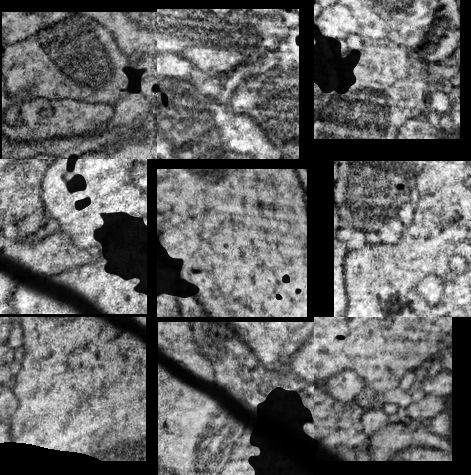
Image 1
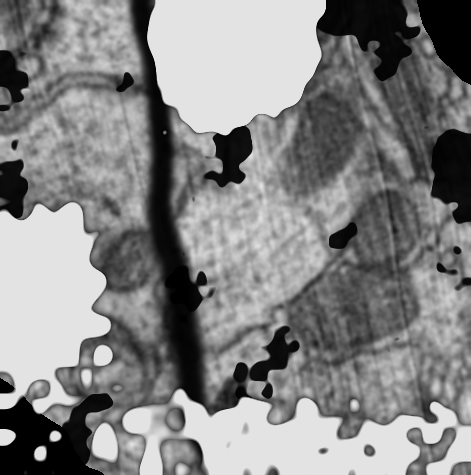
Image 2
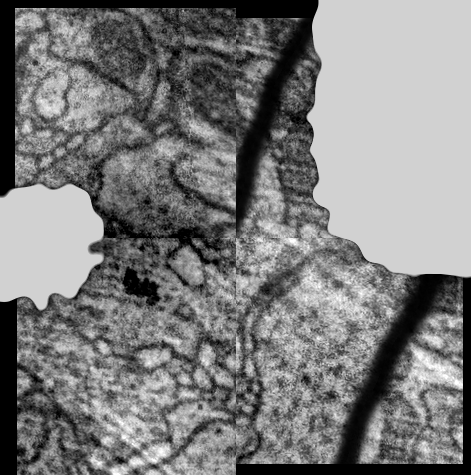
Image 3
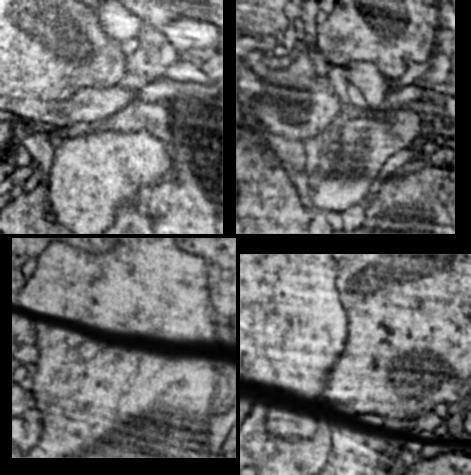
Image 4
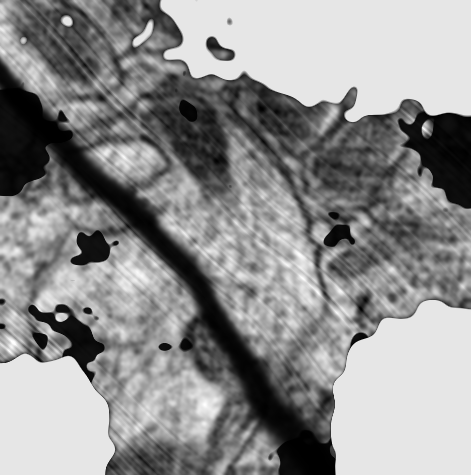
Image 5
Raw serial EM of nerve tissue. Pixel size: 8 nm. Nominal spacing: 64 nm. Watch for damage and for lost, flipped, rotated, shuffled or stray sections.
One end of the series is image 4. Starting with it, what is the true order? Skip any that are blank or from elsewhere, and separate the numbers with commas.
4, 5, 1, 2, 3

